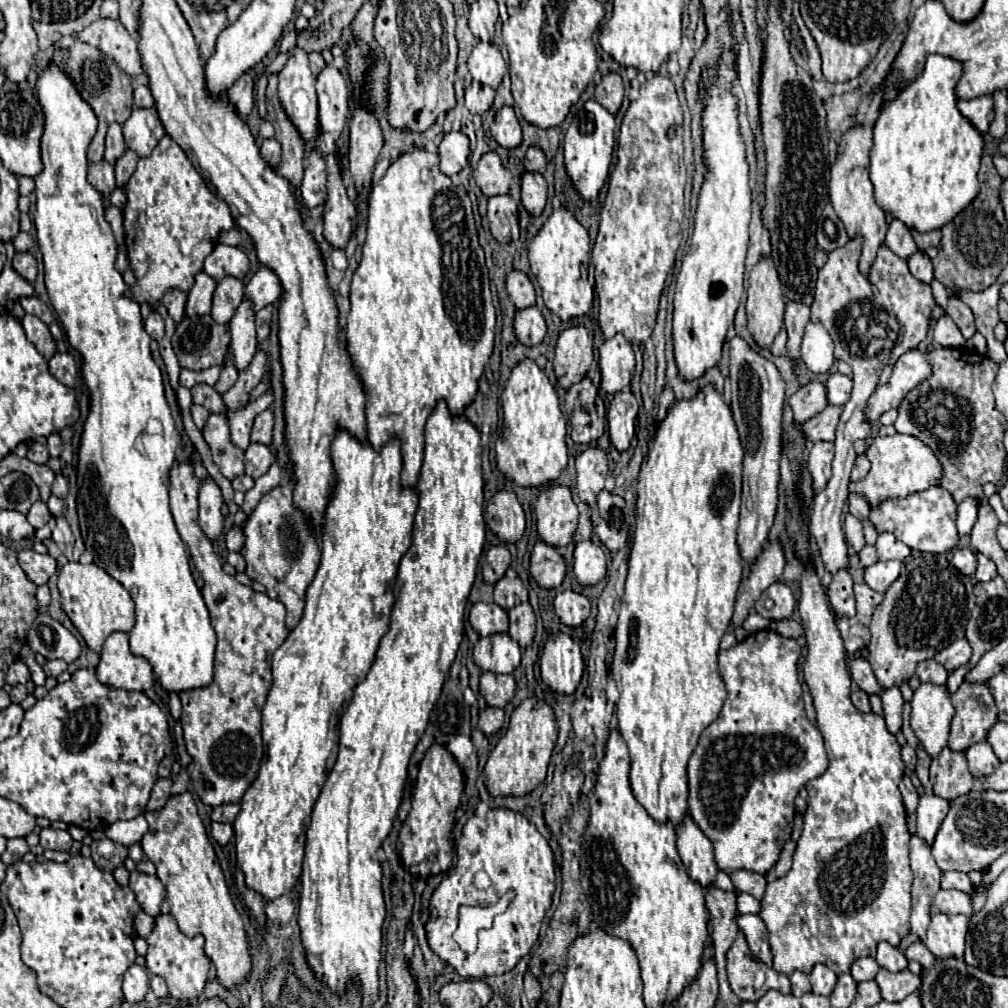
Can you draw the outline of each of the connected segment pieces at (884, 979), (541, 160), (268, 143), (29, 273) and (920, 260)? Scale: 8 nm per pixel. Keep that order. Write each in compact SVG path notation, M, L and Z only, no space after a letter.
M880 968L876 982L880 986L880 994L886 1002L902 1002L908 994L916 992L920 986L920 976L914 976L910 970L888 972Z
M530 146L524 158L524 166L530 172L544 172L546 170L546 156L542 152L542 148L538 146Z
M268 138L262 142L260 146L262 150L262 156L266 158L266 162L270 162L270 166L278 166L280 164L280 158L282 158L282 146L276 138Z
M16 252L12 258L12 266L20 276L24 276L30 284L34 284L38 268L36 268L36 258L30 252Z
M918 250L918 254L914 254L914 258L910 258L908 266L910 266L910 274L912 274L914 278L918 278L918 280L924 282L924 284L932 284L932 280L934 280L932 262L930 262L920 250Z

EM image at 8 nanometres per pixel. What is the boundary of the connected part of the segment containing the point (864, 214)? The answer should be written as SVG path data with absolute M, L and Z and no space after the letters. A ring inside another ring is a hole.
M854 126L842 136L838 146L838 158L830 170L830 202L846 226L848 238L862 238L862 256L858 268L864 276L870 276L872 262L878 254L878 248L884 244L886 236L886 214L874 202L874 188L868 178L870 168L870 150L872 150L872 128L868 126Z

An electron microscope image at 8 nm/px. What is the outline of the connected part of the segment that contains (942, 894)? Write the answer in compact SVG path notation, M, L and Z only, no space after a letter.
M940 890L934 896L934 904L944 914L964 914L964 916L972 916L972 912L974 912L972 910L970 894L960 892L960 890Z

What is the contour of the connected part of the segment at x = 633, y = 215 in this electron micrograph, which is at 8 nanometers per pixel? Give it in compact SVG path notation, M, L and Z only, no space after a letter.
M654 74L640 84L640 98L630 102L618 134L618 162L610 174L610 186L600 212L598 238L591 250L595 268L595 292L600 300L598 322L604 338L622 332L628 342L644 342L650 338L664 280L674 266L674 256L680 246L680 226L684 220L684 184L686 166L682 158L682 106L670 78Z

